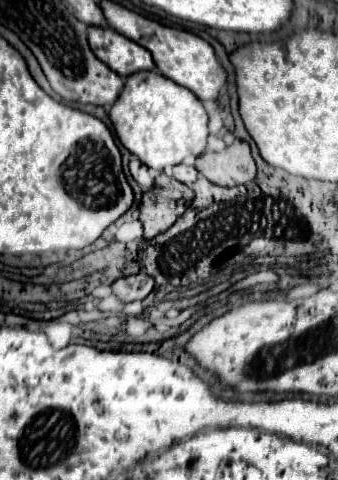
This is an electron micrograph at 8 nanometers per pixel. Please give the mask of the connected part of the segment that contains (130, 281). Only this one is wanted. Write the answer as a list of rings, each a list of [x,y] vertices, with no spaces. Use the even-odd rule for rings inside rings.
[[[135,274],[135,276],[125,276],[119,278],[113,284],[113,292],[123,300],[123,302],[131,302],[131,300],[143,300],[145,296],[151,294],[155,282],[151,276],[147,274]]]

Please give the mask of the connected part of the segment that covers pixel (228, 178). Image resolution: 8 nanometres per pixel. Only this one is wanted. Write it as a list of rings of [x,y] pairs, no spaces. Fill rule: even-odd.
[[[235,138],[231,146],[221,152],[201,154],[195,168],[213,184],[219,186],[239,186],[255,178],[255,160],[247,142]]]

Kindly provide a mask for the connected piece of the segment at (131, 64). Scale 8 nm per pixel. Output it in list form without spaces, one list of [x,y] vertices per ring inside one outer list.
[[[89,26],[89,46],[93,48],[93,54],[119,76],[127,78],[133,72],[155,68],[153,58],[145,48],[121,36],[117,30],[111,30],[109,26],[105,28]]]

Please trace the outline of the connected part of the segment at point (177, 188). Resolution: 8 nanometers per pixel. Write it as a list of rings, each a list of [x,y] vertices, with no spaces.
[[[159,174],[151,190],[143,194],[139,204],[139,220],[145,230],[145,240],[155,238],[173,226],[173,222],[193,202],[193,190],[171,176]]]

